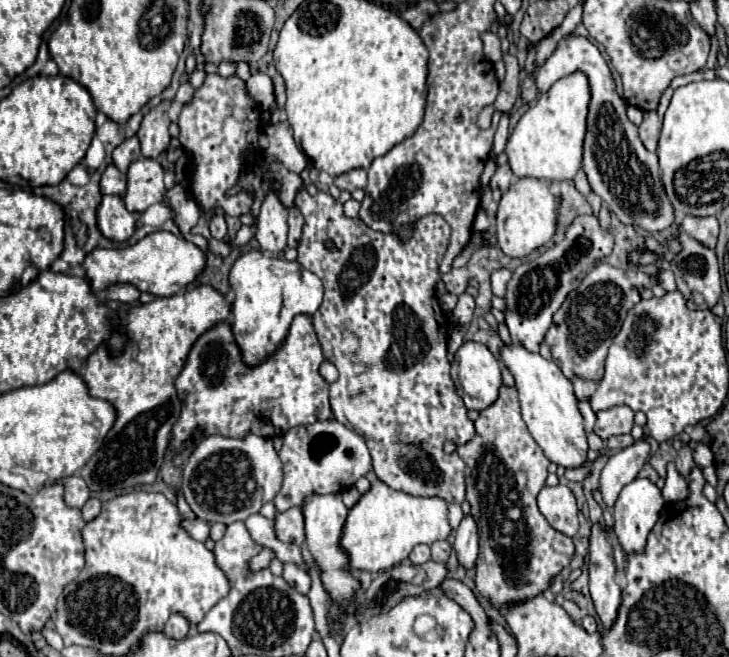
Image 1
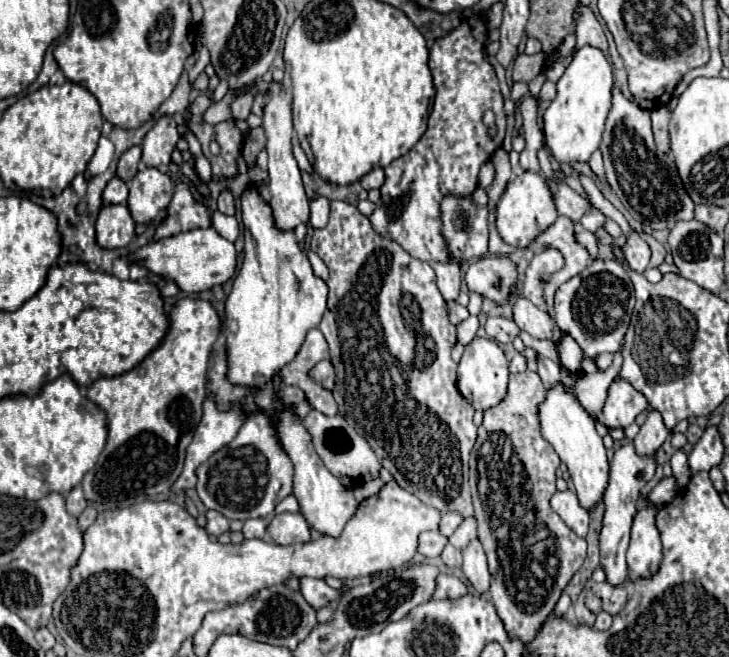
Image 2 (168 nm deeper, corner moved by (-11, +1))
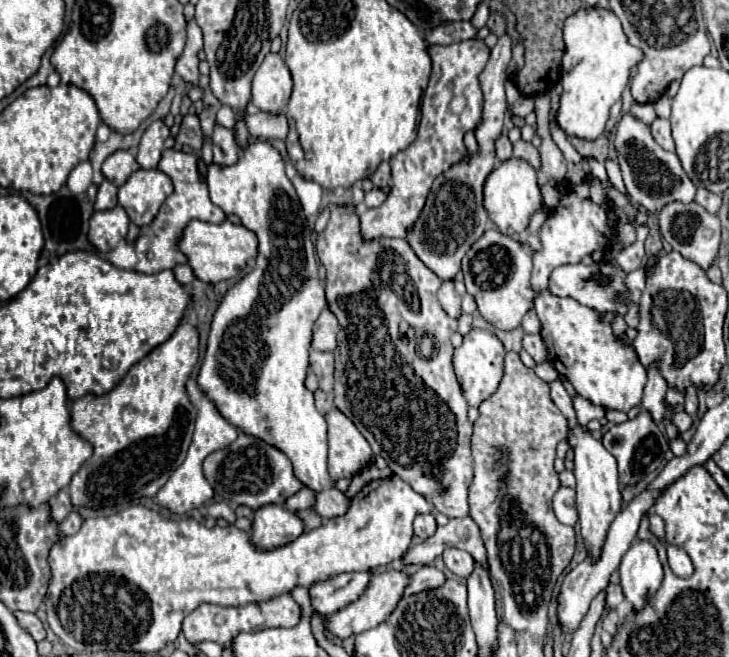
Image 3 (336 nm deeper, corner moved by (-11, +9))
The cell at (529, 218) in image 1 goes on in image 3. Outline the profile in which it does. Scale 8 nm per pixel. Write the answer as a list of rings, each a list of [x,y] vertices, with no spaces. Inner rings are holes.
[[[517,158],[501,162],[501,166],[495,168],[485,182],[485,208],[501,234],[509,236],[527,230],[531,216],[543,208],[543,194],[537,184],[537,170],[529,162]]]

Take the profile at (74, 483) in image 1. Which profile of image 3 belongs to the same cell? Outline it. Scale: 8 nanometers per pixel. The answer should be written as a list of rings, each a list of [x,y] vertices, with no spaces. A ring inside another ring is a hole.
[[[61,490],[57,494],[57,498],[51,500],[51,516],[57,520],[57,522],[63,522],[73,510],[73,504],[71,504],[71,498],[67,496],[67,490]]]

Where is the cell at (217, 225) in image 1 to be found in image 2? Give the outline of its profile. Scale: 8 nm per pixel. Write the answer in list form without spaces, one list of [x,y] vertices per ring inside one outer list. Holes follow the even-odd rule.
[[[229,188],[221,190],[221,194],[217,198],[217,206],[219,206],[219,210],[223,214],[235,214],[235,198],[233,198],[233,194],[231,194]]]

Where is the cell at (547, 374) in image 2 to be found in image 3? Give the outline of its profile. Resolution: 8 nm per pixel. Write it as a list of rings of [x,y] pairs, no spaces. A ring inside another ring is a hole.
[[[561,380],[549,382],[549,390],[551,390],[551,398],[553,398],[555,406],[565,414],[565,418],[567,418],[569,424],[573,426],[573,424],[577,422],[577,420],[575,420],[575,410],[573,410],[573,406],[571,406],[571,398],[569,398],[565,386],[561,384]]]

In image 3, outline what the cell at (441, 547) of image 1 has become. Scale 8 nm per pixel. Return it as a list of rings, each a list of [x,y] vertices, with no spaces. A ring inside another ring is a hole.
[[[447,548],[447,552],[443,552],[443,562],[445,566],[457,574],[457,576],[463,576],[467,578],[473,570],[473,556],[465,550],[459,550],[459,548]]]

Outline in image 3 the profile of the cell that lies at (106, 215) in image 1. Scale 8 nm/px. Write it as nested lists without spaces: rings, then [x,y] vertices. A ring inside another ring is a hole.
[[[115,206],[107,212],[95,212],[91,216],[89,242],[101,252],[107,254],[121,240],[125,240],[129,228],[129,216],[121,206]]]

